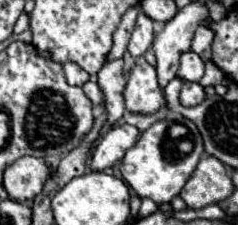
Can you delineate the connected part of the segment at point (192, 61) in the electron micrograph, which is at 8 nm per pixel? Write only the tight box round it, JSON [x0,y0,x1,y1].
[177,52,205,82]

